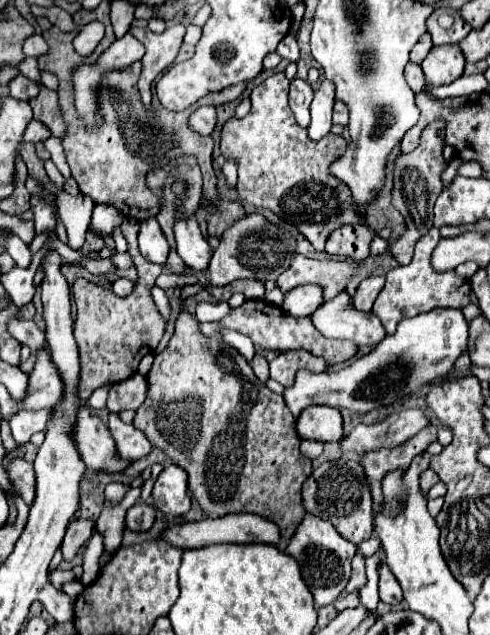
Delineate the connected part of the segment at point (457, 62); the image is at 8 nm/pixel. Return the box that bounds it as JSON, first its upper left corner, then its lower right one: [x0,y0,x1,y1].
[421,45,465,85]

